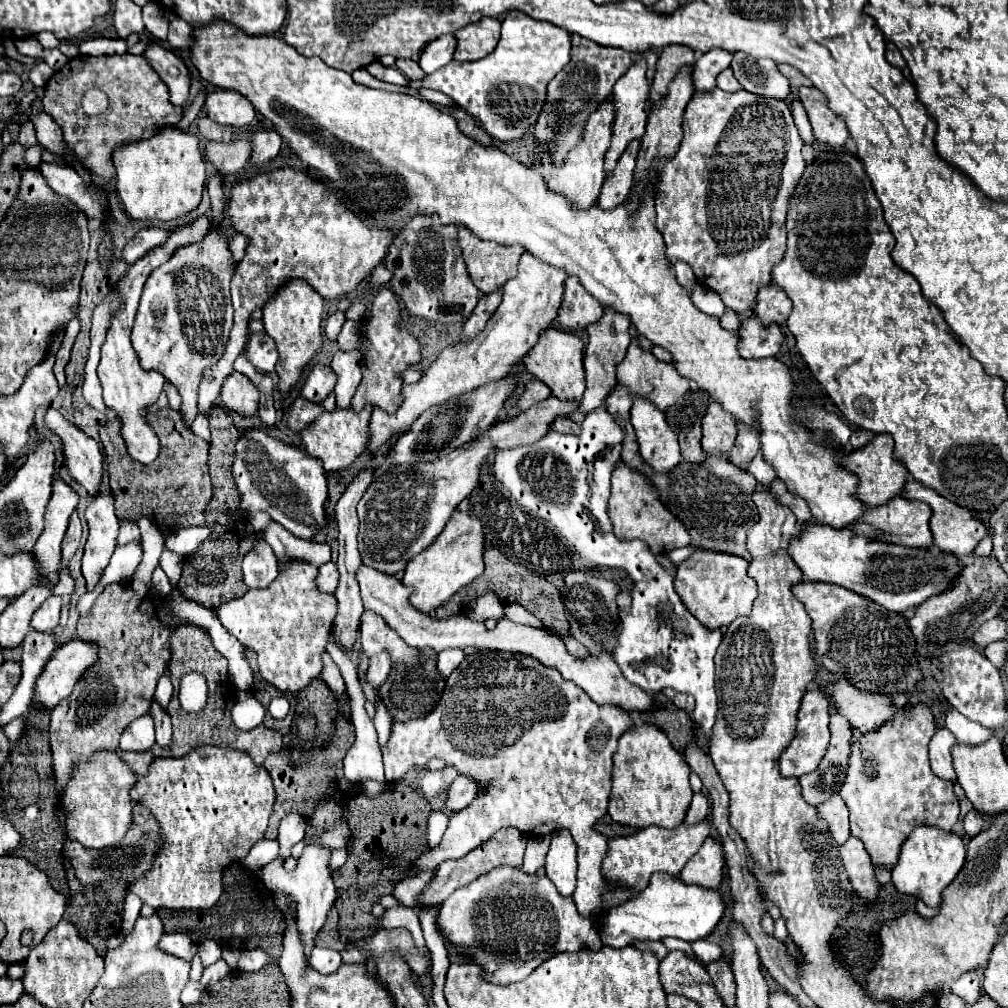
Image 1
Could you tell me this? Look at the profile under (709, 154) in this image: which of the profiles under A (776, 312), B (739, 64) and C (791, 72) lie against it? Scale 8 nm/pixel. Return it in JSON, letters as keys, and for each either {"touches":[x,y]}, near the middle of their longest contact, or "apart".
{"A":{"touches":[758,291]},"B":{"touches":[765,96]},"C":"apart"}

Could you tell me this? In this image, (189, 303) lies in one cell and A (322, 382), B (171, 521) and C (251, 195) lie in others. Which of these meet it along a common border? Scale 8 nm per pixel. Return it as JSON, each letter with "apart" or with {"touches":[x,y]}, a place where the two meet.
{"A":"apart","B":{"touches":[183,420]},"C":{"touches":[227,341]}}

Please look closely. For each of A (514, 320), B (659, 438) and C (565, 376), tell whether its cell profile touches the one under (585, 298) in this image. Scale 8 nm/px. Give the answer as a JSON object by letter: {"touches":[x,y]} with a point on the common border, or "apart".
{"A":{"touches":[561,299]},"B":"apart","C":{"touches":[570,331]}}

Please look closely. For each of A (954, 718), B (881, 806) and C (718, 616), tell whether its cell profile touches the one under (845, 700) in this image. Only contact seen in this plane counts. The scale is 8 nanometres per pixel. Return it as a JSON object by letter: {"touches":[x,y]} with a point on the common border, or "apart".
{"A":"apart","B":{"touches":[880,726]},"C":"apart"}

